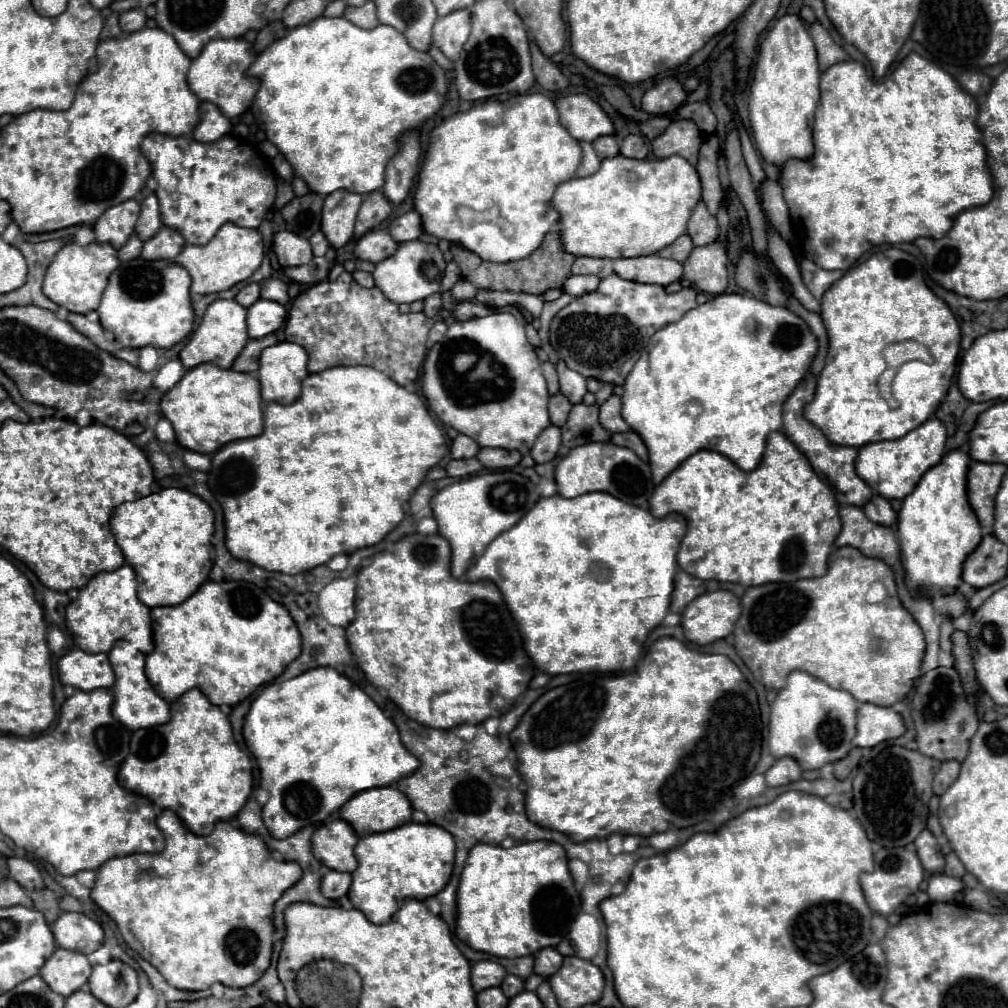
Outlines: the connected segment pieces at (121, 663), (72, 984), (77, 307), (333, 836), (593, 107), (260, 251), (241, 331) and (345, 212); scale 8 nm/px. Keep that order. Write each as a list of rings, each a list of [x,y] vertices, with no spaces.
[[[118,640],[108,656],[110,656],[110,664],[112,664],[114,674],[116,674],[114,706],[112,706],[114,718],[120,720],[128,730],[166,724],[170,720],[170,706],[168,706],[166,700],[162,700],[154,692],[154,688],[150,686],[150,682],[148,682],[148,678],[144,674],[144,658],[146,656],[126,640]]]
[[[56,948],[54,954],[42,966],[40,976],[56,994],[70,996],[72,992],[80,990],[88,982],[90,972],[92,966],[86,954]]]
[[[74,242],[66,244],[54,256],[54,262],[46,270],[44,294],[52,302],[56,302],[58,306],[62,306],[70,312],[86,314],[90,310],[96,310],[100,304],[100,296],[106,288],[106,282],[108,282],[110,274],[118,268],[118,264],[120,264],[120,260],[116,256],[116,250],[110,244],[98,244],[98,242],[92,242],[88,246],[78,246]]]
[[[332,820],[322,824],[312,836],[312,854],[332,870],[354,872],[358,862],[354,856],[354,846],[358,836],[346,820]]]
[[[570,94],[556,100],[560,122],[566,130],[584,142],[594,142],[602,134],[614,134],[610,116],[588,94]]]
[[[226,222],[208,244],[204,246],[186,244],[174,262],[190,272],[192,294],[212,294],[212,292],[228,290],[234,284],[248,280],[258,270],[262,258],[264,258],[264,244],[260,232]]]
[[[216,300],[208,306],[200,326],[192,334],[186,348],[180,352],[180,360],[186,368],[194,368],[204,362],[214,362],[220,368],[230,368],[236,356],[248,342],[246,334],[246,308],[240,306],[236,300]]]
[[[336,190],[326,196],[322,208],[322,232],[332,248],[342,248],[352,238],[360,204],[362,196],[348,190]]]

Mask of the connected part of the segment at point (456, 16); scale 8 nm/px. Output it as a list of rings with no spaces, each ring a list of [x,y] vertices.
[[[456,10],[448,16],[438,18],[432,28],[434,44],[452,62],[458,60],[458,54],[462,52],[462,46],[468,34],[470,34],[470,12],[468,10]]]

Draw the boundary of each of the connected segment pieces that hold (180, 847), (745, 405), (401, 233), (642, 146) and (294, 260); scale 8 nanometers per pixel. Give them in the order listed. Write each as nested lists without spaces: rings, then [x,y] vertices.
[[[164,810],[158,816],[158,828],[162,830],[162,834],[166,838],[166,848],[158,854],[130,854],[130,856],[124,856],[124,858],[112,858],[112,860],[104,862],[98,868],[98,878],[96,878],[96,884],[92,888],[92,900],[118,924],[124,942],[134,952],[138,952],[144,960],[148,960],[166,978],[166,982],[170,986],[180,988],[180,990],[206,990],[214,982],[220,982],[220,984],[232,986],[232,988],[246,988],[246,986],[254,984],[270,966],[272,934],[274,934],[274,924],[272,924],[274,904],[284,894],[284,890],[288,890],[290,886],[294,886],[302,878],[300,864],[274,860],[268,846],[262,842],[262,838],[258,838],[256,834],[248,834],[240,828],[234,828],[230,822],[218,822],[210,836],[196,836],[184,826],[184,822],[176,816],[176,812]]]
[[[720,294],[712,300],[696,306],[694,310],[686,312],[678,322],[672,322],[672,324],[664,326],[662,330],[658,330],[650,338],[648,346],[644,348],[640,360],[634,364],[632,372],[628,374],[628,378],[624,382],[624,396],[622,396],[622,418],[632,426],[632,430],[636,434],[642,436],[644,444],[648,446],[653,483],[660,484],[680,462],[684,462],[688,456],[696,454],[698,450],[720,452],[726,458],[730,458],[738,468],[754,470],[762,460],[768,434],[774,430],[782,430],[782,404],[786,402],[786,398],[792,394],[796,384],[808,372],[816,352],[818,352],[818,338],[812,334],[812,330],[808,328],[808,324],[800,316],[796,316],[786,306],[770,306],[768,302],[762,302],[762,300],[748,296],[748,294]]]
[[[416,210],[412,212],[406,212],[404,216],[396,218],[388,232],[392,234],[392,238],[396,242],[408,242],[408,240],[418,240],[422,234],[424,234],[424,228],[422,228],[422,220],[420,220],[420,214]]]
[[[630,134],[624,138],[622,146],[620,146],[620,154],[622,156],[628,156],[628,158],[646,158],[650,152],[650,146],[648,146],[648,140],[642,136],[642,134]]]
[[[280,230],[274,234],[274,252],[280,266],[302,266],[312,260],[310,242],[290,230]]]

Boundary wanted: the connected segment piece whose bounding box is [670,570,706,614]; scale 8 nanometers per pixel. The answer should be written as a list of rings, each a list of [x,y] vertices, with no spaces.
[[[678,572],[676,574],[676,582],[674,582],[674,592],[672,592],[672,606],[670,610],[676,614],[682,614],[682,610],[700,594],[706,592],[706,584],[700,578],[694,578],[686,572]]]

